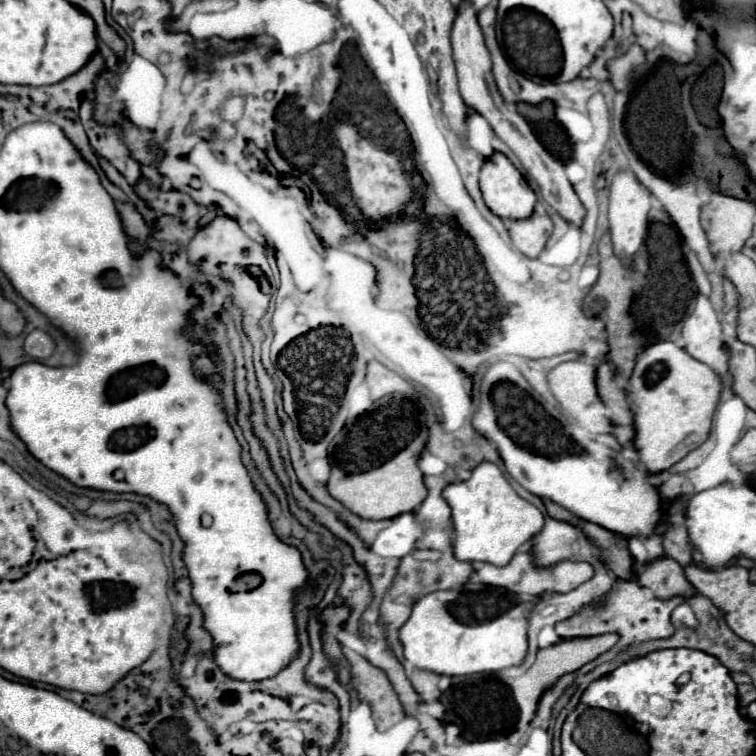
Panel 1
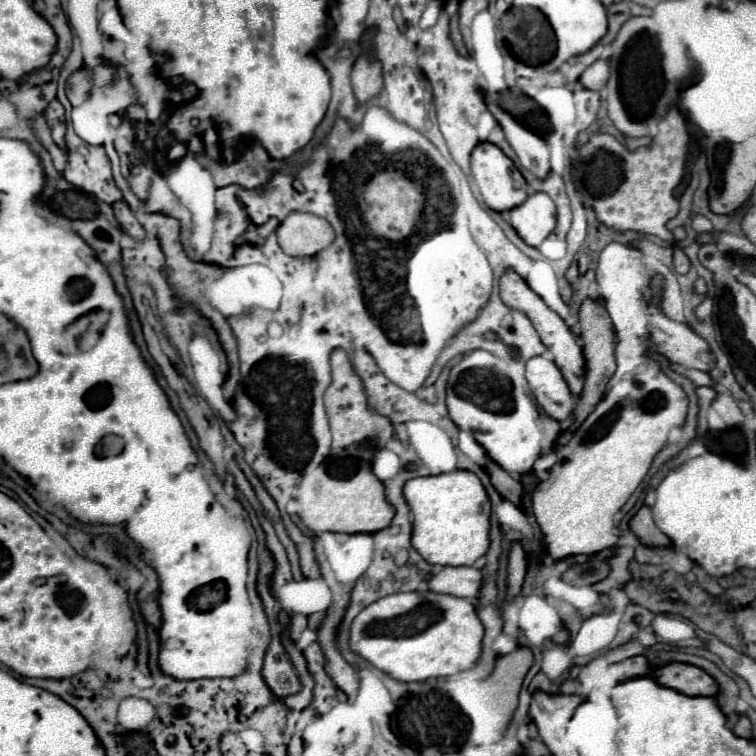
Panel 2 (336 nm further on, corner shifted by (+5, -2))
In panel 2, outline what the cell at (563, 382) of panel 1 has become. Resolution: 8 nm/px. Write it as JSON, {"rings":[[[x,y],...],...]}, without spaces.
{"rings":[[[534,356],[526,362],[526,380],[542,410],[558,422],[572,418],[574,398],[572,392],[556,368],[556,364],[544,356]]]}

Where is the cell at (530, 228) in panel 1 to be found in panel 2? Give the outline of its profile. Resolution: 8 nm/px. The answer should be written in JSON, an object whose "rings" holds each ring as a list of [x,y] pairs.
{"rings":[[[536,192],[522,206],[510,210],[510,224],[528,246],[538,248],[556,226],[556,204],[548,194]]]}

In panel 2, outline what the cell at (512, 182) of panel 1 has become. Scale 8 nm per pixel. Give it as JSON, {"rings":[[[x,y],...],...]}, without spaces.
{"rings":[[[482,142],[474,148],[472,176],[490,210],[506,212],[524,204],[528,192],[514,180],[516,172],[512,160],[498,146]]]}

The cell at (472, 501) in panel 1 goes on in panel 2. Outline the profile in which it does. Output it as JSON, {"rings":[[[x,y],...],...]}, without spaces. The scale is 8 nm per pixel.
{"rings":[[[454,470],[438,476],[412,478],[404,486],[404,498],[414,514],[414,530],[412,530],[412,546],[418,554],[438,566],[472,566],[478,558],[482,558],[490,548],[490,498],[486,488],[478,480],[474,472]]]}

